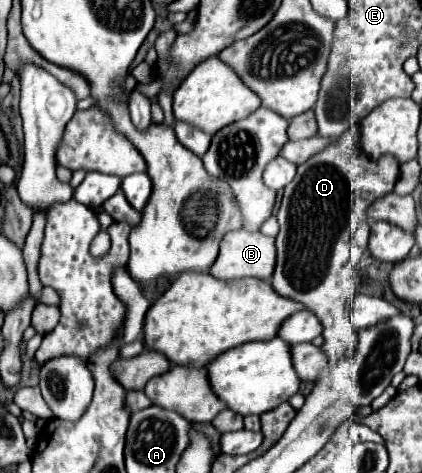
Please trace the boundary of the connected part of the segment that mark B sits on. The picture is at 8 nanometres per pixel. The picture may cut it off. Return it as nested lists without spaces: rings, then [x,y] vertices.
[[[237,229],[227,233],[221,239],[221,249],[219,249],[219,257],[213,263],[213,267],[209,269],[209,273],[217,279],[243,279],[243,277],[257,277],[257,279],[265,279],[271,281],[275,269],[275,239],[267,237],[259,231],[251,233],[245,229]]]

